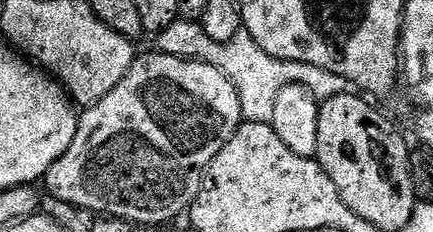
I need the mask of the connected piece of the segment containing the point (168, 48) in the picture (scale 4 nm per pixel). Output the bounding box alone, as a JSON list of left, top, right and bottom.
[156,21,348,122]

